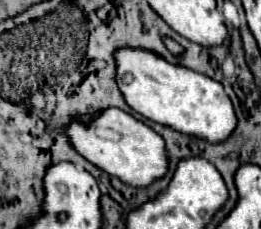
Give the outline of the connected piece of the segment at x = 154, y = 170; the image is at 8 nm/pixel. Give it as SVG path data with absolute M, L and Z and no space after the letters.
M117 108L103 110L95 116L95 120L89 126L73 120L67 132L69 132L71 144L83 158L87 158L97 168L119 178L121 182L129 186L147 188L155 180L165 178L169 170L169 156L165 150L165 140L153 128L149 128L147 124L129 116L123 110L117 110Z

